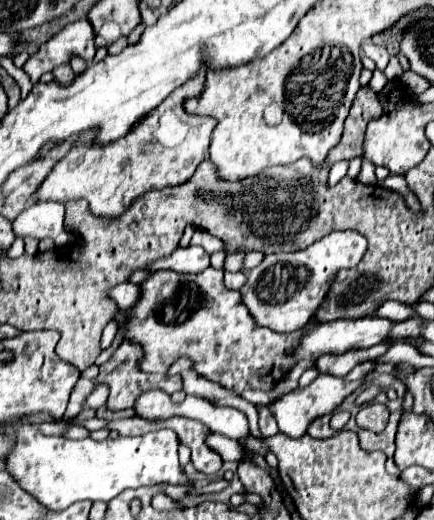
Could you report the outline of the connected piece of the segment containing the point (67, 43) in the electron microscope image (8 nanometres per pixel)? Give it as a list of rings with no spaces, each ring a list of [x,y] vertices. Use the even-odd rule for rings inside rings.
[[[77,20],[67,24],[59,34],[47,40],[37,54],[33,54],[23,70],[31,76],[31,82],[37,84],[43,72],[51,72],[53,68],[69,62],[71,54],[79,54],[83,60],[91,62],[95,56],[95,32],[89,20]]]

